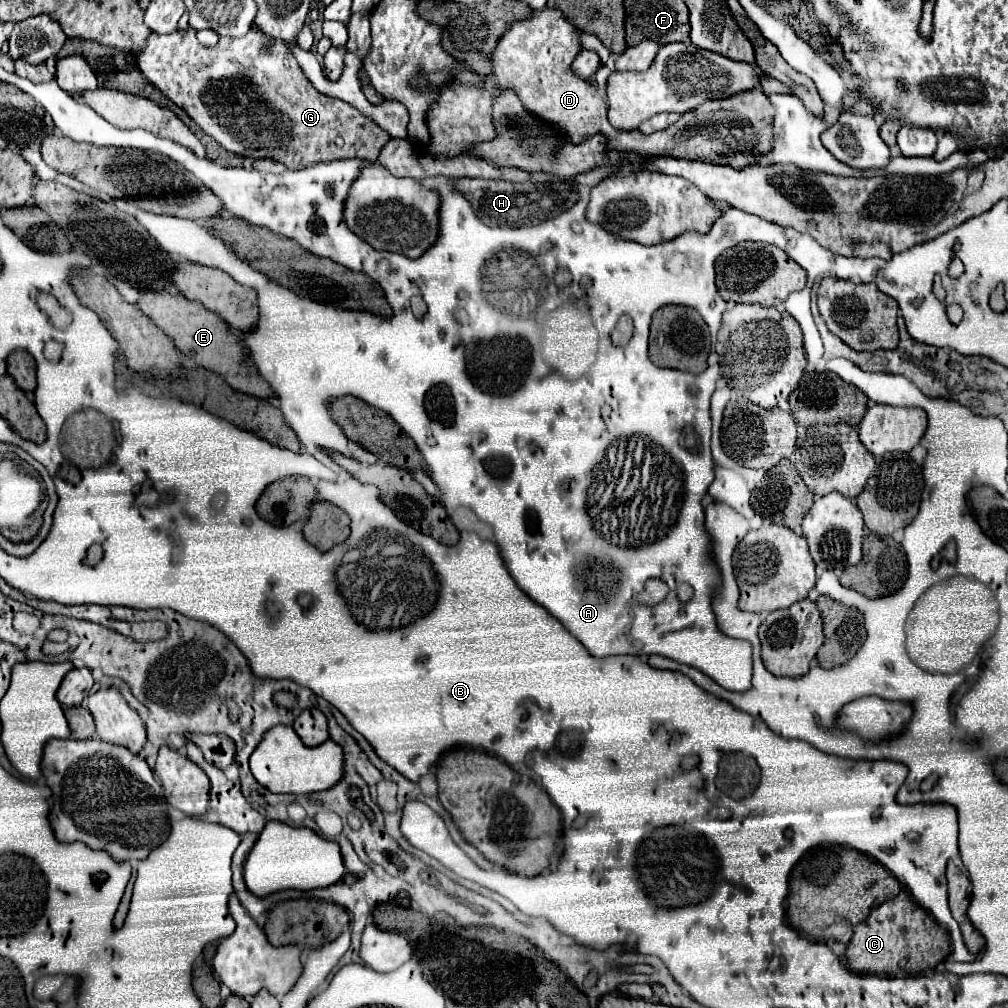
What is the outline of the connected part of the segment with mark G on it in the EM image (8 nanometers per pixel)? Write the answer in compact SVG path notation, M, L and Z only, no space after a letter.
M189 27L189 31L175 31L175 33L169 33L169 35L157 35L153 33L149 37L149 43L147 47L137 55L137 67L139 71L143 73L143 77L147 81L151 81L167 99L171 99L177 107L185 109L189 113L189 117L207 133L211 135L223 149L231 151L231 153L237 153L241 157L251 157L251 159L259 159L259 157L269 157L269 159L275 159L279 163L283 163L287 169L303 169L303 167L311 167L315 163L321 163L321 161L333 161L333 159L343 159L343 157L359 157L359 159L369 159L369 161L375 161L381 147L389 141L389 133L383 131L373 119L365 117L363 113L359 113L355 107L351 107L349 103L341 101L341 99L335 99L335 97L327 97L323 93L319 93L303 75L301 67L297 65L295 57L291 55L291 51L285 47L285 43L261 33L259 29L251 27L247 35L243 37L221 37L219 43L215 47L203 47L197 37L195 37L195 31Z

